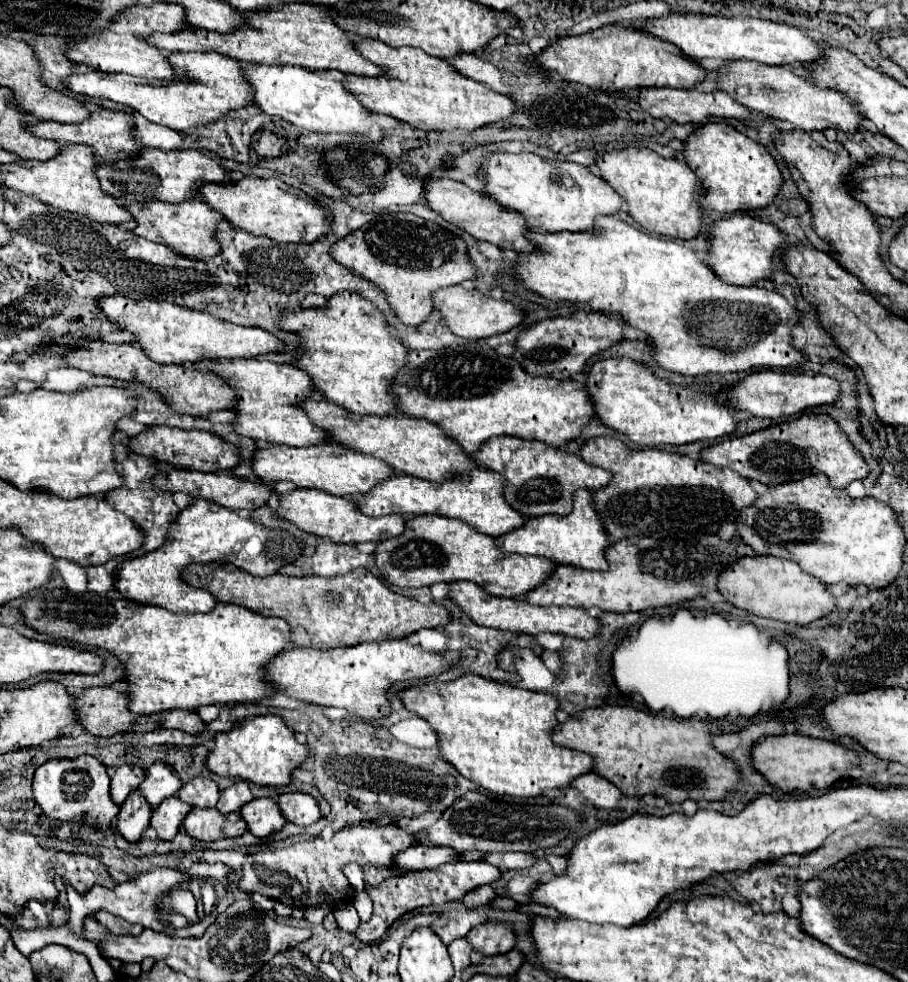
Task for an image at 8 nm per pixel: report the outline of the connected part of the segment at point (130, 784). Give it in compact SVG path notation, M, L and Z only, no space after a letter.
M120 766L120 768L116 768L112 782L110 782L112 800L120 806L130 792L138 790L142 780L144 780L144 770L140 766Z

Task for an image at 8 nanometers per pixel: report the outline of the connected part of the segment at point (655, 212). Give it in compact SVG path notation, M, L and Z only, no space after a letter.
M622 148L596 156L600 176L628 204L628 214L648 232L666 238L694 238L702 222L702 208L696 200L700 188L692 170L676 158L662 158L648 148Z

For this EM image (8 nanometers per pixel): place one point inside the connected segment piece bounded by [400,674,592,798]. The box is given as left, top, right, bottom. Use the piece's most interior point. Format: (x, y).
(499, 737)

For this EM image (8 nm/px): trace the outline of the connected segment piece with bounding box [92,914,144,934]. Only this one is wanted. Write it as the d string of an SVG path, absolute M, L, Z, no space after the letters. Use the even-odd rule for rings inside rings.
M92 914L94 920L100 920L100 924L112 932L112 934L140 934L144 928L142 926L132 926L126 920L114 918L114 916L100 916L100 914Z

